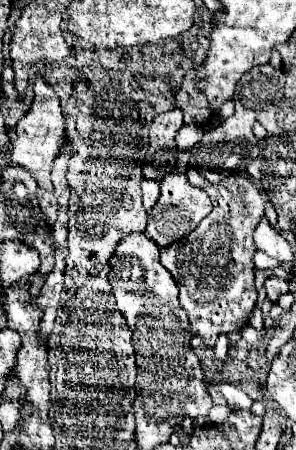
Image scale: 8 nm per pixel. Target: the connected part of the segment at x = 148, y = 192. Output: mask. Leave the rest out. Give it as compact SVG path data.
M142 181L142 205L146 211L150 211L154 205L156 205L156 199L158 199L158 183L156 181Z

